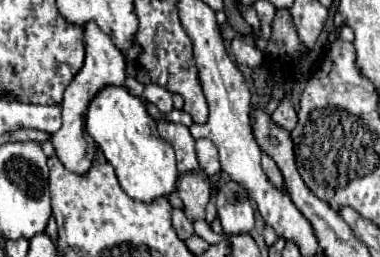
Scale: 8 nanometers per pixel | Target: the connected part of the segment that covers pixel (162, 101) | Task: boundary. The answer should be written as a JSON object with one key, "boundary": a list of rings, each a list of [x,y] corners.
{"boundary":[[[154,83],[148,85],[142,93],[142,99],[154,103],[162,113],[170,113],[174,109],[172,107],[172,93],[162,85],[154,85]]]}

